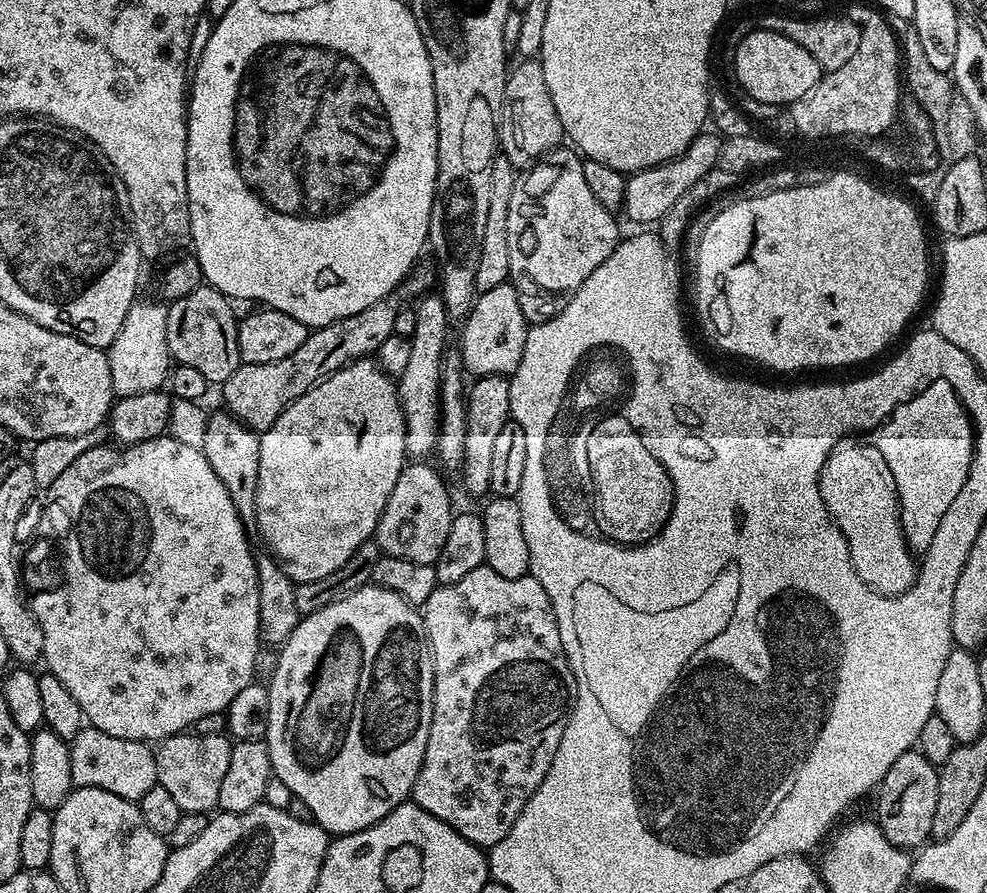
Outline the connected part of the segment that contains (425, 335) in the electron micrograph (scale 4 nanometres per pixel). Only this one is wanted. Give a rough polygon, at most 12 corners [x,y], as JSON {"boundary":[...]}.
{"boundary":[[438,294],[415,301],[398,378],[408,456],[435,453],[450,317]]}

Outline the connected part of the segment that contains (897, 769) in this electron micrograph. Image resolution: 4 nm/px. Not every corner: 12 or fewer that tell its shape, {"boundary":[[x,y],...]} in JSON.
{"boundary":[[902,754],[875,789],[874,819],[896,848],[929,843],[938,768]]}

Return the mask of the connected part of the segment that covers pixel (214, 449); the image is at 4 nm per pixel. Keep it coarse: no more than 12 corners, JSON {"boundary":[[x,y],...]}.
{"boundary":[[227,410],[203,453],[245,525],[256,522],[261,433]]}

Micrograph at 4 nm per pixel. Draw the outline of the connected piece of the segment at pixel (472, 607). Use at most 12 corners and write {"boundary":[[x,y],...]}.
{"boundary":[[481,566],[422,615],[410,800],[487,850],[576,704],[550,598]]}

